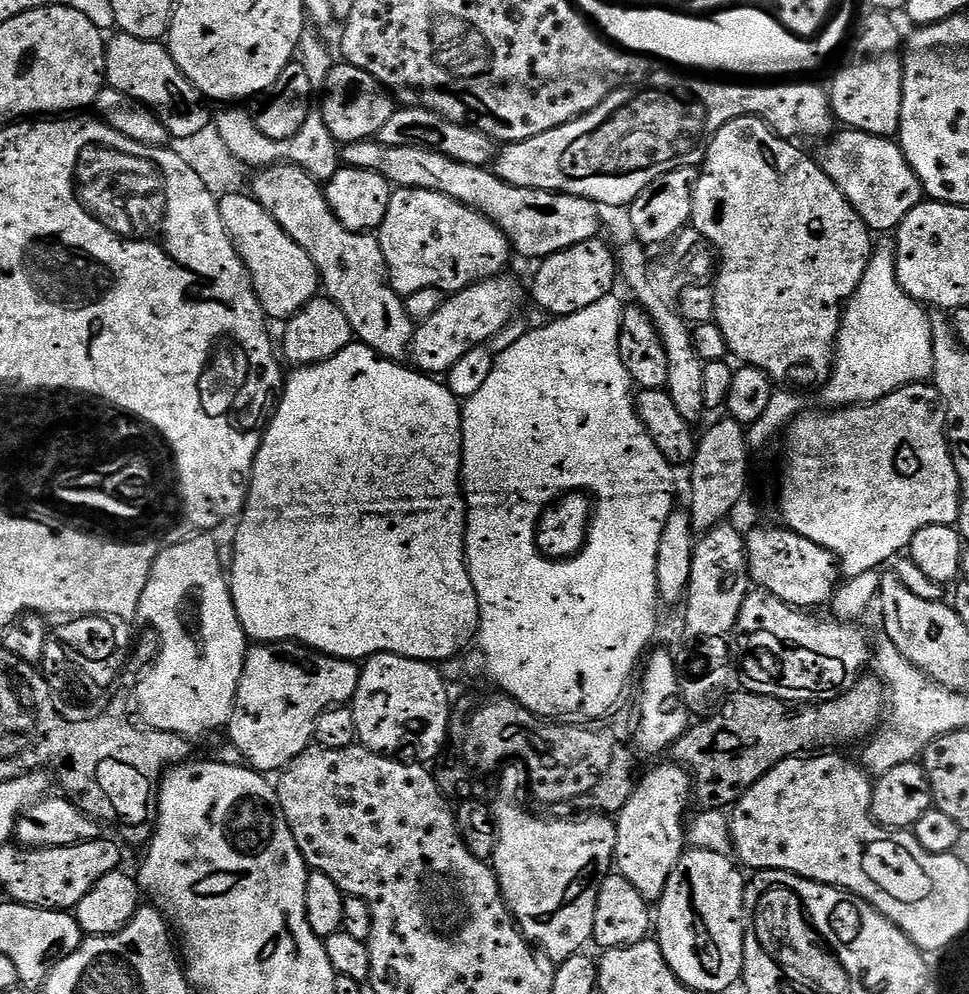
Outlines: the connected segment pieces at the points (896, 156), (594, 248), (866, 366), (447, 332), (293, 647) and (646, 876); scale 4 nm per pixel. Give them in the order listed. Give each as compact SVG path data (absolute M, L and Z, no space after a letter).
M840 130L821 144L824 145L818 155L820 169L828 175L830 182L834 182L834 186L838 186L838 190L842 190L873 233L891 233L899 228L906 214L925 199L922 182L914 174L910 162L906 162L906 154L895 139Z
M597 238L578 242L578 246L558 250L535 265L532 300L542 311L549 312L549 317L578 314L578 310L586 310L586 306L594 306L594 302L613 295L616 280L618 284L618 256L614 248L602 241Z
M877 243L858 290L842 309L840 333L836 336L836 351L832 361L832 375L822 388L824 400L828 403L825 405L838 409L858 404L875 404L898 388L927 381L931 374L932 330L926 323L925 305L904 293L896 280L893 245Z
M508 274L490 276L461 292L451 293L434 318L413 331L410 337L411 363L425 374L447 374L466 350L487 345L491 336L498 335L511 322L519 300L520 288Z
M295 642L257 643L244 659L238 694L227 722L227 739L242 750L245 761L261 774L279 773L310 747L316 719L329 708L347 705L356 696L361 665L313 652Z
M669 762L639 777L631 798L615 817L615 871L624 876L644 900L659 902L674 866L686 851L684 807L688 800L690 804L693 788L691 775L681 765Z

